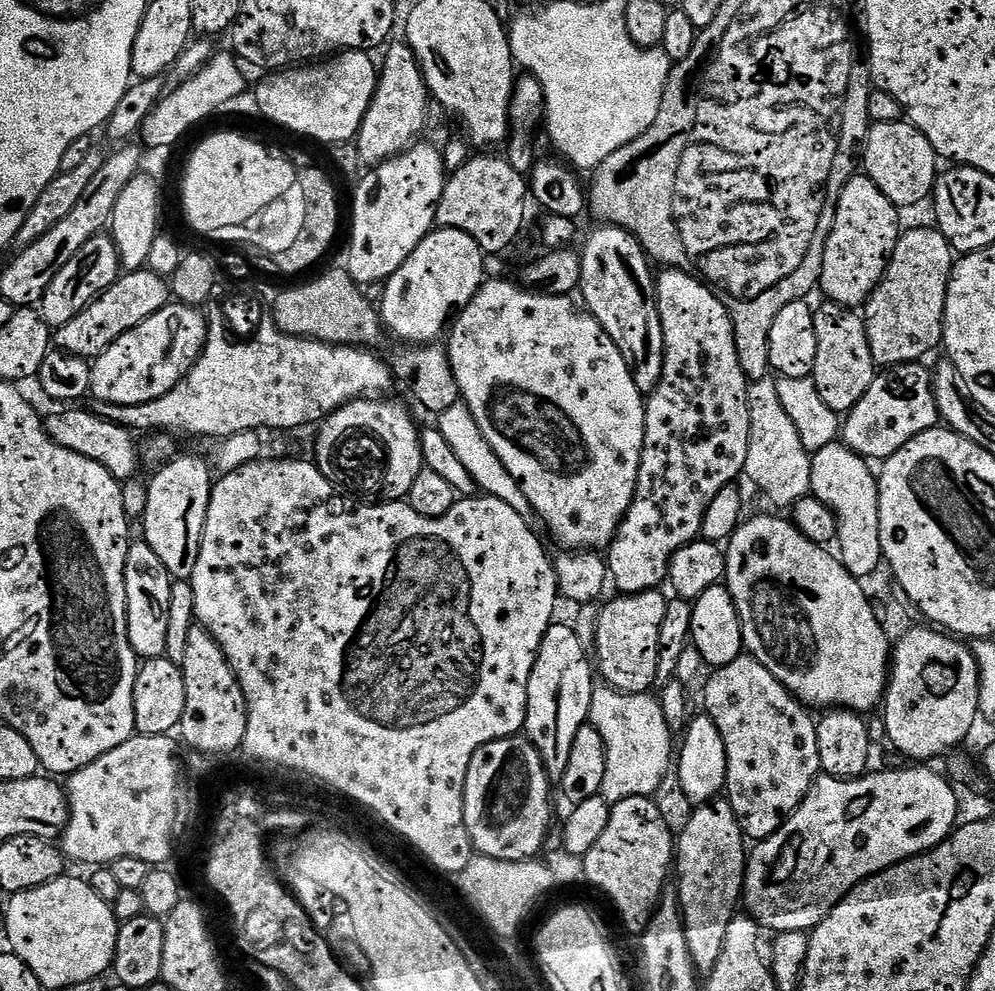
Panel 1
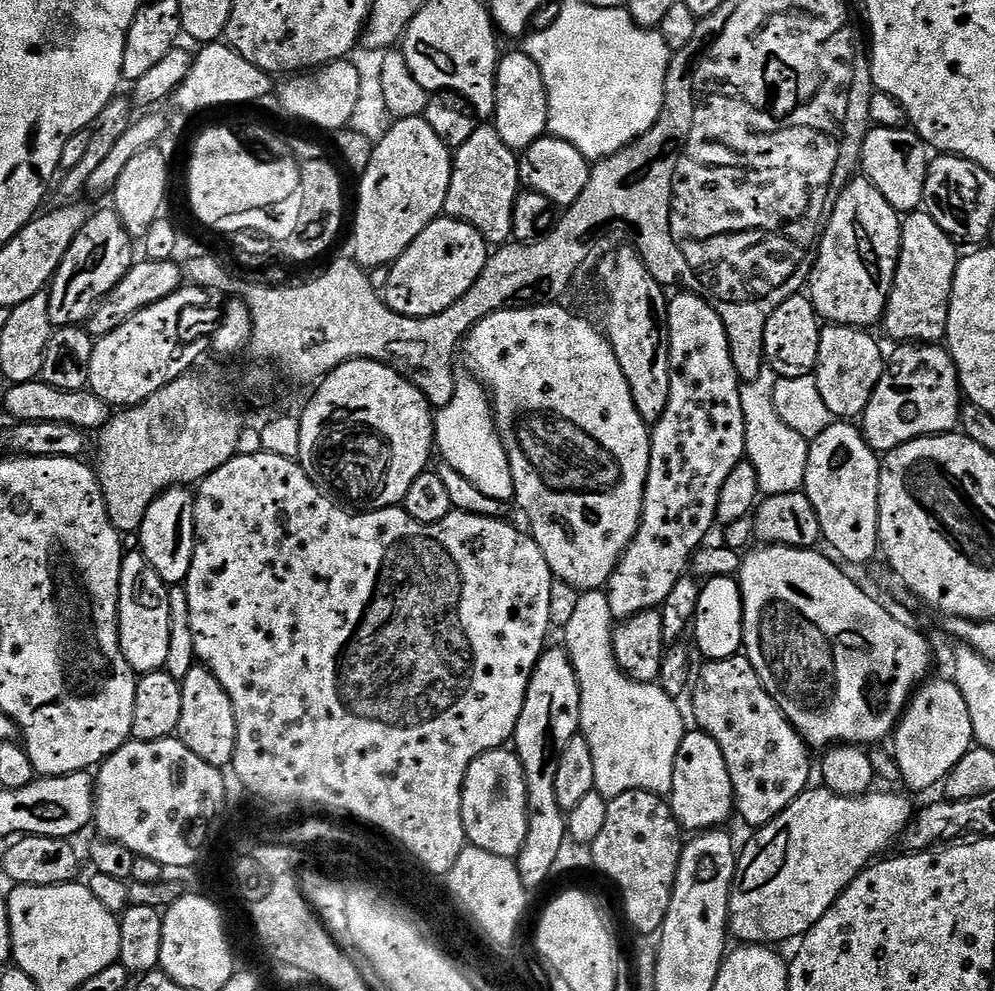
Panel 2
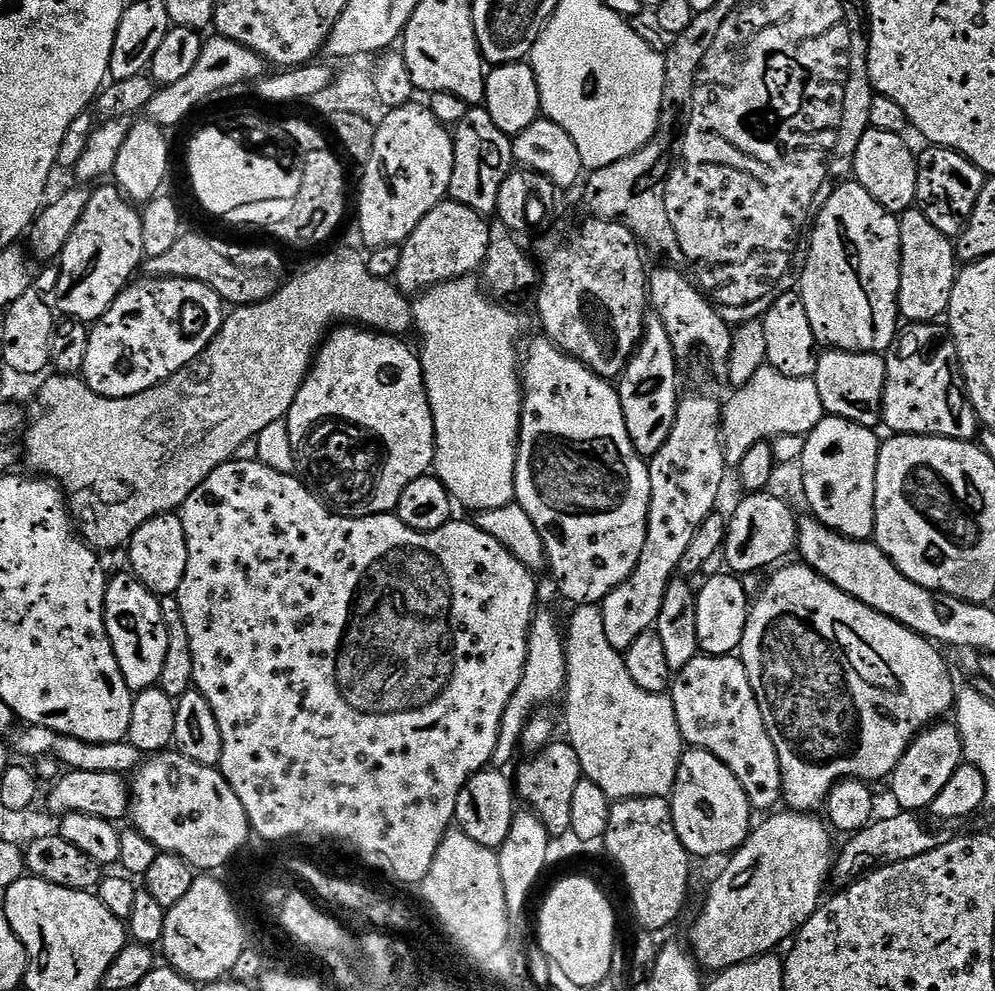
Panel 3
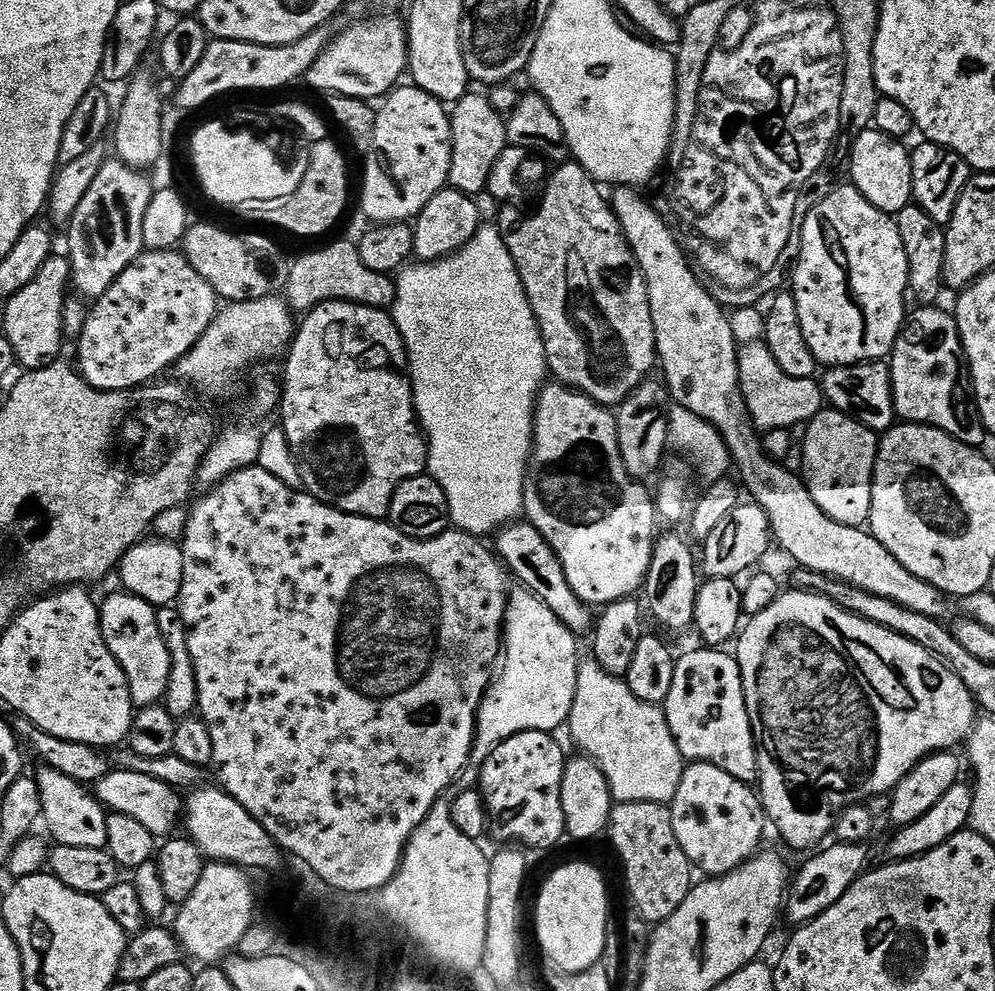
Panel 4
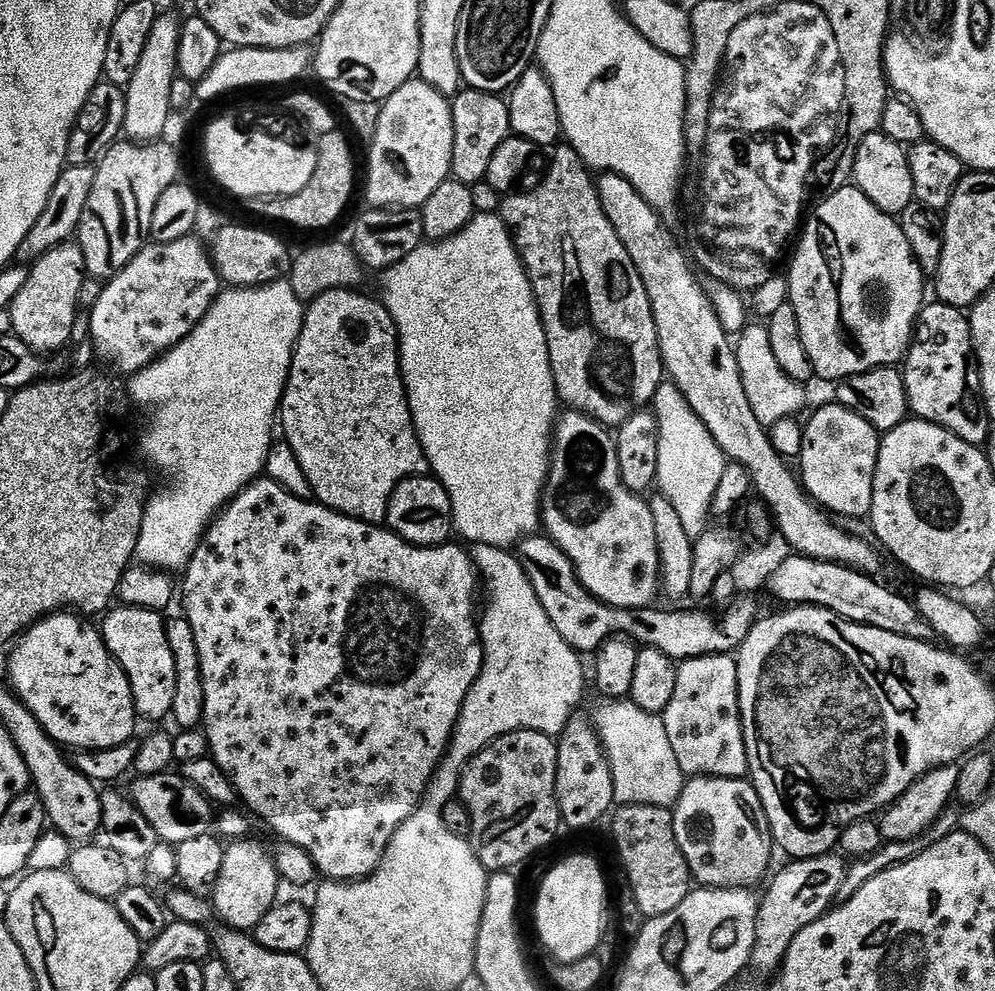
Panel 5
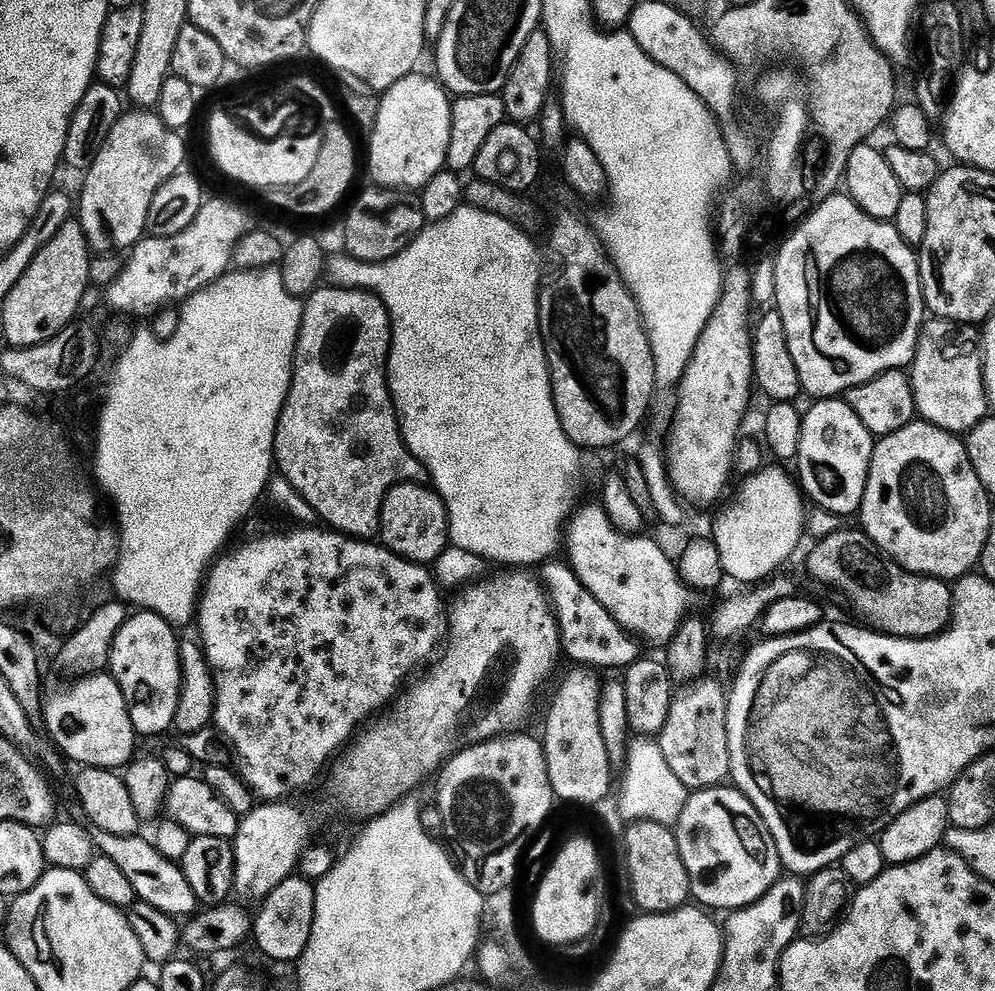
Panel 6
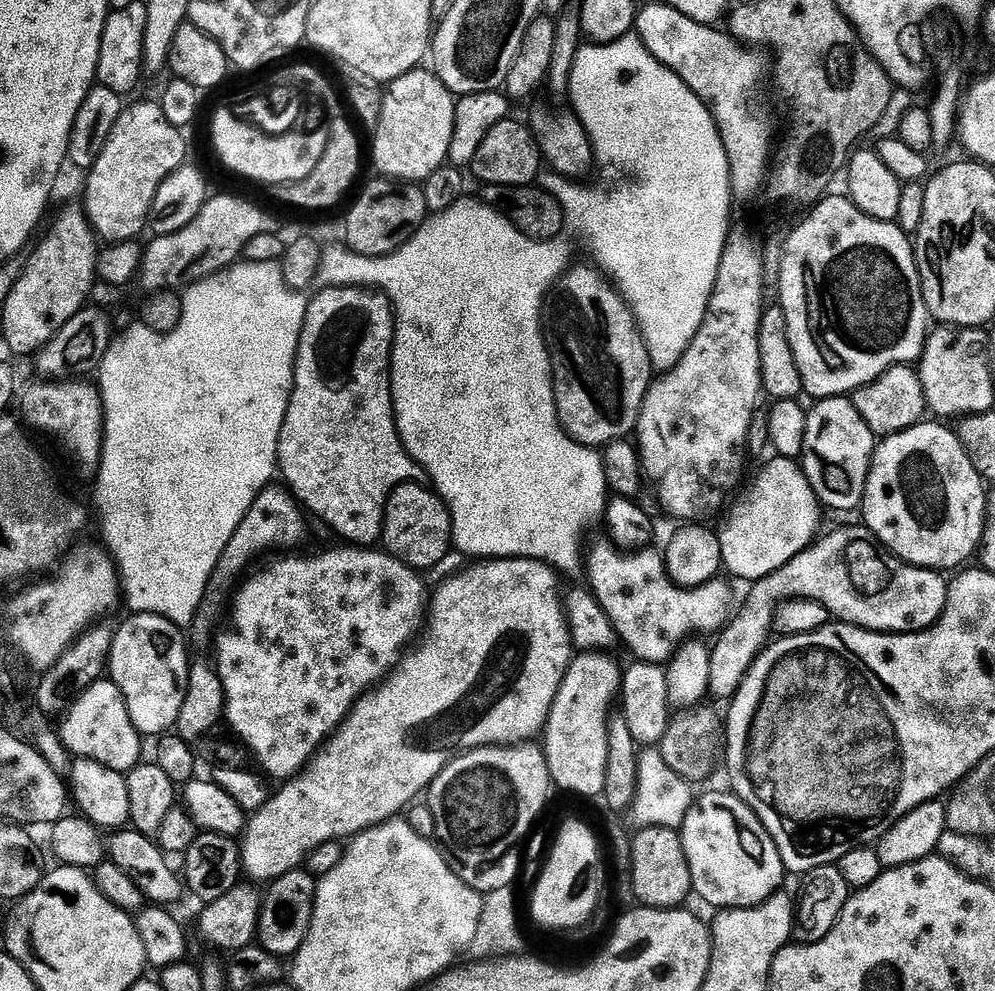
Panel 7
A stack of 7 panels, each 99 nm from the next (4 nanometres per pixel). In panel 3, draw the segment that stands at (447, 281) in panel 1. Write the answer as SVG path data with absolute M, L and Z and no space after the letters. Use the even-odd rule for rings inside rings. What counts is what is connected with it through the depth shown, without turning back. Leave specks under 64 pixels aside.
M451 198L441 200L438 206L434 206L434 210L426 214L426 218L422 218L422 222L418 222L416 229L409 234L400 248L401 262L394 275L396 287L405 294L419 294L438 284L444 284L447 280L462 280L479 273L488 258L491 233L489 221L479 212L470 210L470 206L462 206Z

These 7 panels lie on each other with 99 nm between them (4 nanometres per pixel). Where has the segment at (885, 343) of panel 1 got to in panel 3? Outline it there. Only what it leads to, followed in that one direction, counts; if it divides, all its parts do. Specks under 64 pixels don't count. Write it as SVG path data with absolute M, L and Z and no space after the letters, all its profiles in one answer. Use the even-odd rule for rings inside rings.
M913 206L899 213L900 221L900 289L898 302L905 321L930 324L939 321L950 306L958 275L958 248L953 237L942 234L926 214Z

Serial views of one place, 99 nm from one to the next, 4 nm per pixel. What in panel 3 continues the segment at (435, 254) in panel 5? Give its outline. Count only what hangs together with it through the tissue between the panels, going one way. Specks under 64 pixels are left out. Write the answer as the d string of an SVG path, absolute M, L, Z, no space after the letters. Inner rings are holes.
M476 278L447 280L419 293L412 304L414 332L420 335L418 355L432 407L434 472L459 503L461 500L476 512L511 504L516 494L516 446L522 411L522 360L516 357L520 320L500 304Z

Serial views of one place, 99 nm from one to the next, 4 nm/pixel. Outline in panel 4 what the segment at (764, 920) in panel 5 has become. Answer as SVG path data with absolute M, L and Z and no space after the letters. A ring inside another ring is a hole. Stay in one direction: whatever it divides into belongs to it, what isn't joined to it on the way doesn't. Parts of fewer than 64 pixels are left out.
M829 843L827 847L820 850L825 850L825 852L817 851L812 854L817 854L817 856L810 857L801 866L800 873L797 876L795 873L786 893L786 916L793 920L793 925L803 926L808 921L821 916L826 909L834 906L834 902L838 902L847 894L854 881L859 880L865 869L869 867L868 852L864 849L865 845L863 843L835 843Z

